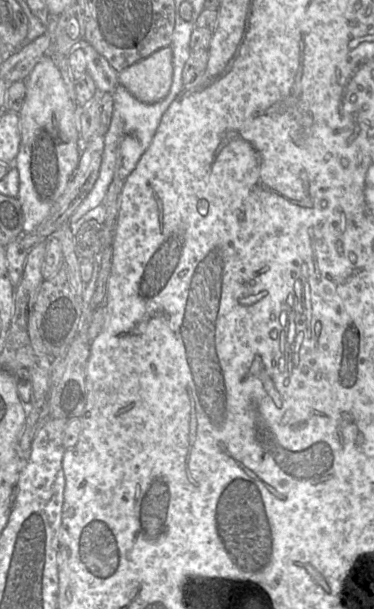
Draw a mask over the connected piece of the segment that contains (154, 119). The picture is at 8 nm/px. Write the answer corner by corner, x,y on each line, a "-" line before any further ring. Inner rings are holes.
175,73
175,83
168,95
169,97
166,96
164,99
154,104
146,104
132,96
124,86
119,84
116,87
112,94
114,110
109,129
104,136
105,145
99,176
89,194
71,215
70,223
80,220
86,213
103,203
108,187
113,180
117,163
118,166
120,166
121,179
126,180
130,176
142,156
150,147
164,114
183,89
184,84
182,75
181,73

